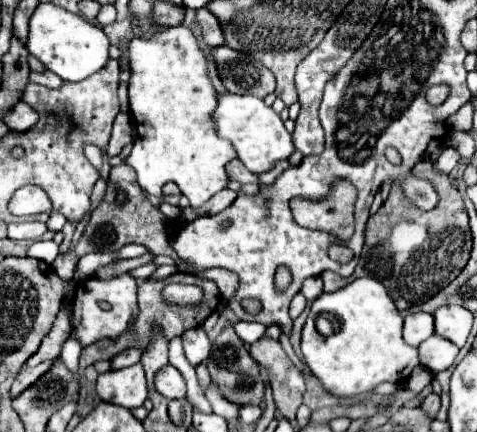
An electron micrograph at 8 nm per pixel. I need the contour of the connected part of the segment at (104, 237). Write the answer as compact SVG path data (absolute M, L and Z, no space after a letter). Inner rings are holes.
M121 164L121 166L113 166L109 172L109 180L107 180L107 192L103 202L93 210L91 220L77 244L77 248L73 252L67 254L59 254L57 260L53 262L55 272L61 278L71 278L73 274L73 266L75 262L89 254L89 252L109 252L109 250L119 250L125 244L143 244L147 246L153 254L167 254L173 258L173 248L167 242L167 231L170 220L161 214L161 210L157 206L153 206L147 198L147 194L139 188L137 184L137 174L131 166Z

